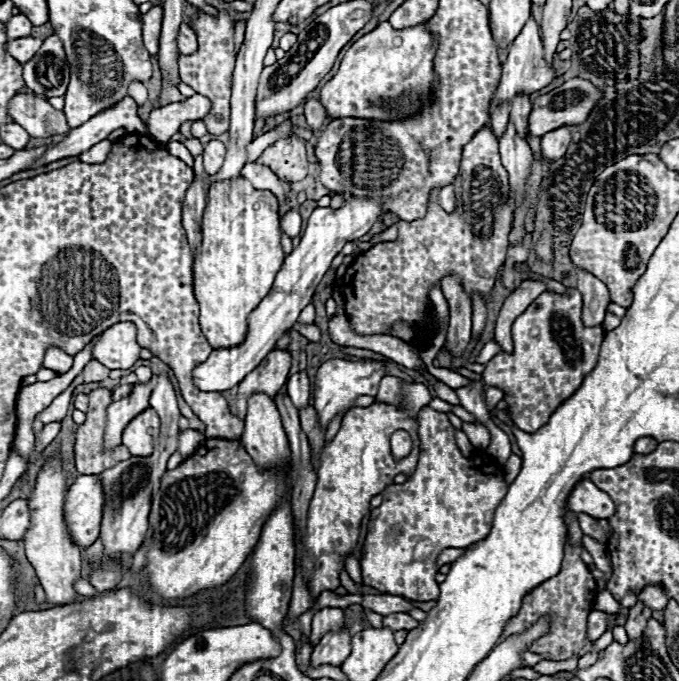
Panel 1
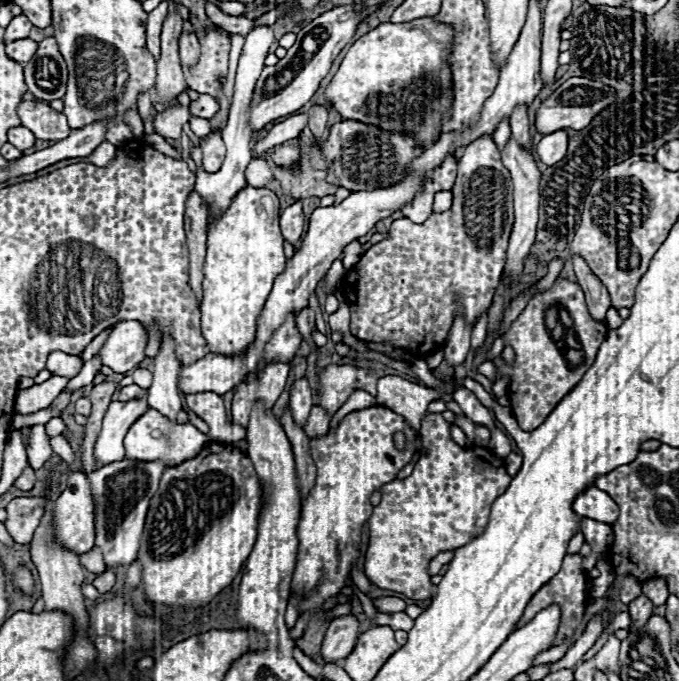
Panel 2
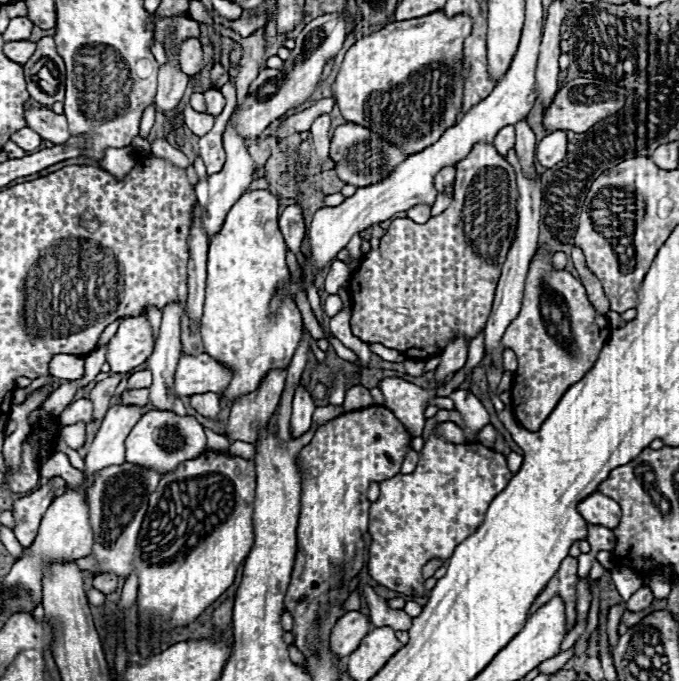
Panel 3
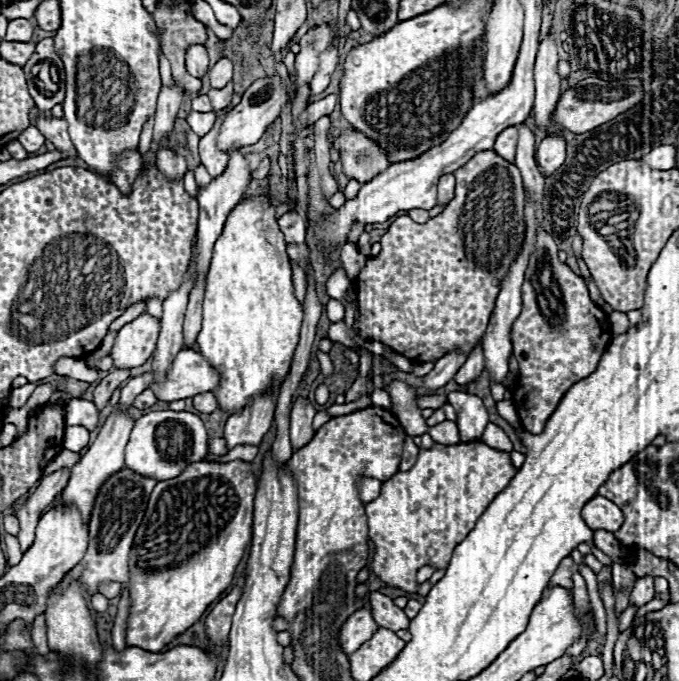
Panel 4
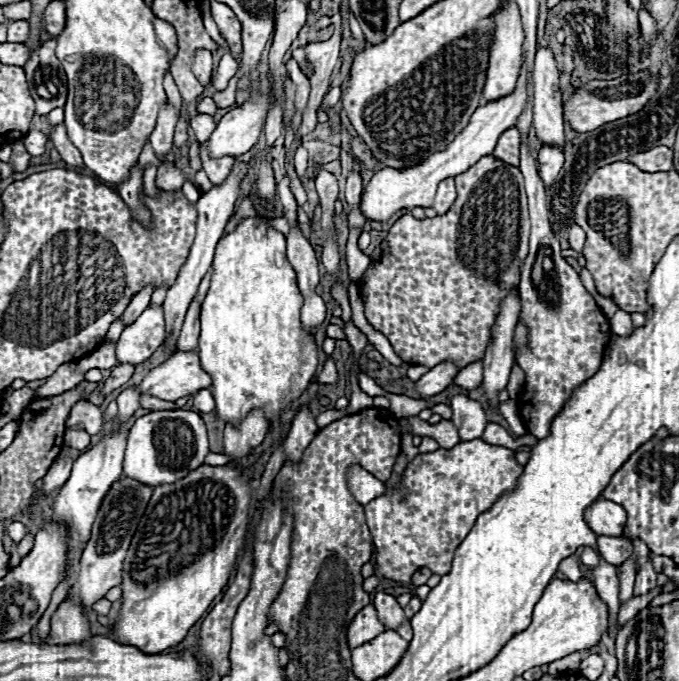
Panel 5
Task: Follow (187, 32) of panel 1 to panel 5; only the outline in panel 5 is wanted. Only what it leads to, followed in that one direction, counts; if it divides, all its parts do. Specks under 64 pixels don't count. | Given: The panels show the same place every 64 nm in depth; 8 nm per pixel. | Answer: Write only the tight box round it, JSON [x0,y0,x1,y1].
[192,50,214,88]

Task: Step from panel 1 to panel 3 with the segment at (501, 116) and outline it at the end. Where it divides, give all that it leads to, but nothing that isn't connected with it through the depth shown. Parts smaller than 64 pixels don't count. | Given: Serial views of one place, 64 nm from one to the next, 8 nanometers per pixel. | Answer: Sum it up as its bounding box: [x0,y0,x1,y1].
[494,126,516,156]

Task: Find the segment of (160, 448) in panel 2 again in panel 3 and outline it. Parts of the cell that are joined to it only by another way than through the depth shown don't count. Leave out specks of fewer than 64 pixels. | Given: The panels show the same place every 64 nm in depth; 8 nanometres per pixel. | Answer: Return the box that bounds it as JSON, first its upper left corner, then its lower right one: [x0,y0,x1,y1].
[126,410,206,476]

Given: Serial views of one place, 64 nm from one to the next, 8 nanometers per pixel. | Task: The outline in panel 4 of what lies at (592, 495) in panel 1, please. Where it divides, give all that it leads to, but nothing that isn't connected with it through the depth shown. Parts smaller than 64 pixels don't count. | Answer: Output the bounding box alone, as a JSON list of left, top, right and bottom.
[582,496,624,532]

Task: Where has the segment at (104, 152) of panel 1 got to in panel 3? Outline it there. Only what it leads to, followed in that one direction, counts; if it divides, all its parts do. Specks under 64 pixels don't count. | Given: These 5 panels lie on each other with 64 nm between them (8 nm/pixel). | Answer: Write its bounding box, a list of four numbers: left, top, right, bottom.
[100,146,136,180]

